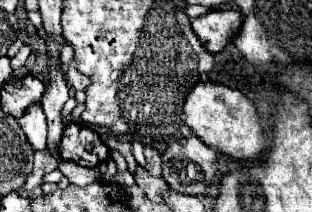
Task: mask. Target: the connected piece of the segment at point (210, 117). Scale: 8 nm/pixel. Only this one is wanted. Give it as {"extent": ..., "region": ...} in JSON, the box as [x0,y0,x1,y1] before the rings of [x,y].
{"extent":[183,81,265,159],"region":[[[199,81],[185,99],[183,121],[205,145],[235,159],[255,159],[265,149],[265,139],[255,105],[241,91],[227,85]]]}

